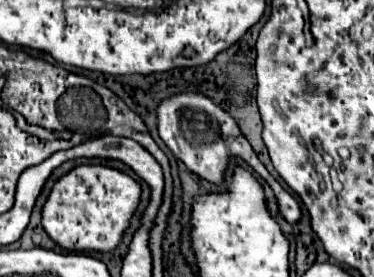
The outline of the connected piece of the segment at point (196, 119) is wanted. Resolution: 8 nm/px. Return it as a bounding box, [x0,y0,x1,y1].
[158,92,300,224]

